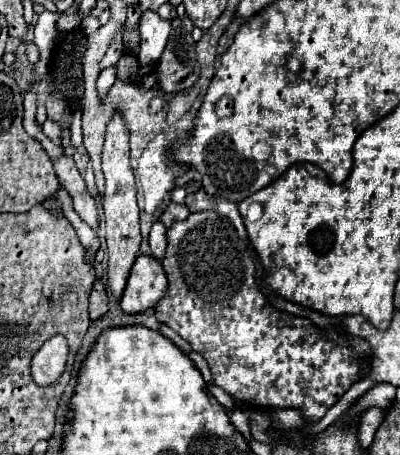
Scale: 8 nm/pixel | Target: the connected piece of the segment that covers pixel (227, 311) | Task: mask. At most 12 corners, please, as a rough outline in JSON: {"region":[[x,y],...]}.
{"region":[[232,222],[166,232],[178,332],[232,398],[308,422],[358,380],[334,346],[274,308]]}

